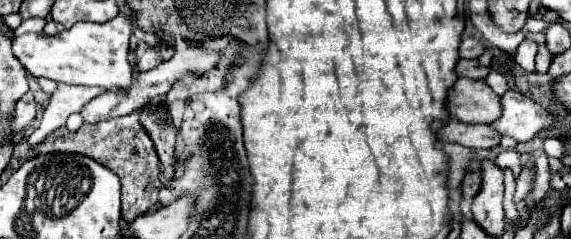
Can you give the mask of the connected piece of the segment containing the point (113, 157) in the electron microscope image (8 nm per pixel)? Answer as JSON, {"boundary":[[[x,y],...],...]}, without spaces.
{"boundary":[[[133,111],[131,115],[109,119],[109,121],[95,123],[95,125],[83,123],[75,133],[71,133],[67,127],[59,127],[57,131],[47,135],[37,147],[29,149],[27,159],[33,159],[37,153],[53,153],[53,151],[55,153],[79,153],[109,167],[121,179],[121,201],[123,201],[121,215],[127,223],[131,223],[135,217],[151,211],[157,205],[159,201],[157,193],[161,187],[159,157],[155,153],[153,141],[149,139],[147,131],[139,123],[139,113],[141,111]]]}

